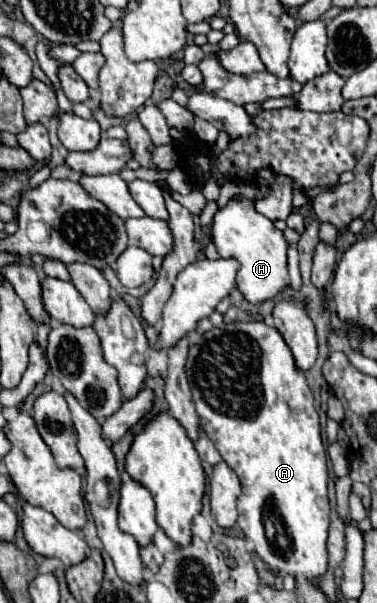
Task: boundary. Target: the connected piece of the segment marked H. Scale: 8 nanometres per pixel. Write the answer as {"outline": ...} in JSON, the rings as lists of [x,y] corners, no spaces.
{"outline":[[[233,199],[227,203],[225,209],[219,209],[213,217],[213,243],[223,259],[237,259],[239,261],[239,271],[237,271],[237,289],[243,293],[243,297],[257,305],[267,299],[273,299],[279,291],[283,291],[289,285],[289,273],[287,273],[287,241],[279,229],[275,229],[273,221],[267,217],[259,215],[255,211],[255,203],[249,199]]]}

